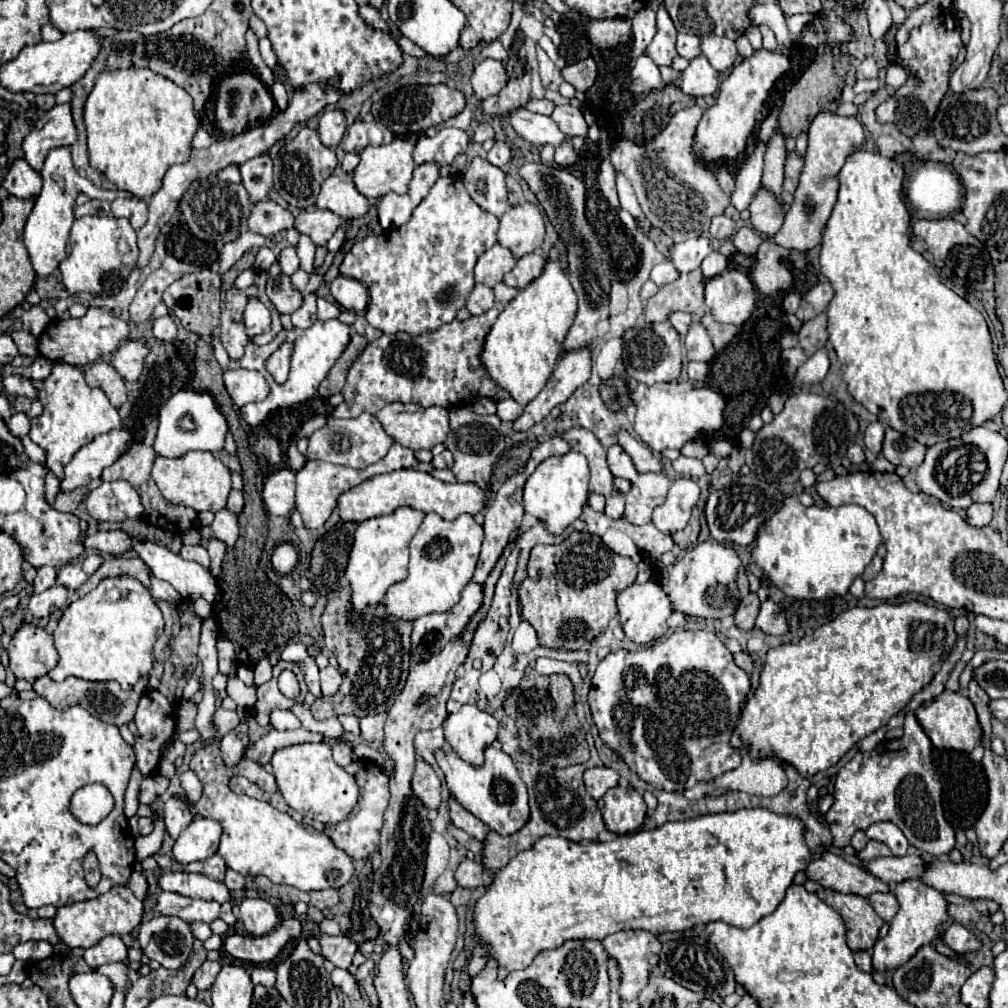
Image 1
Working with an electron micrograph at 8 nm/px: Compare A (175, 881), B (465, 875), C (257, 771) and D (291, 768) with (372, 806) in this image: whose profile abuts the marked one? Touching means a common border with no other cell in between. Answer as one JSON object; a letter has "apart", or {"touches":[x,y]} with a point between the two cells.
{"A":"apart","B":"apart","C":{"touches":[336,845]},"D":{"touches":[356,801]}}

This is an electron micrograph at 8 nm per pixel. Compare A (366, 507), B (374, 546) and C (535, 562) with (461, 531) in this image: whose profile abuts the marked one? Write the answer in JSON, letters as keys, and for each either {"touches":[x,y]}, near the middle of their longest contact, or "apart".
{"A":{"touches":[446,519]},"B":{"touches":[408,560]},"C":"apart"}

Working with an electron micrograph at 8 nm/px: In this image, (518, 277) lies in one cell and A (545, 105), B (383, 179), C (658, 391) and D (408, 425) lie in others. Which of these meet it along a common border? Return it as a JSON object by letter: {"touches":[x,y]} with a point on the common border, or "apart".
{"A":"apart","B":"apart","C":"apart","D":"apart"}

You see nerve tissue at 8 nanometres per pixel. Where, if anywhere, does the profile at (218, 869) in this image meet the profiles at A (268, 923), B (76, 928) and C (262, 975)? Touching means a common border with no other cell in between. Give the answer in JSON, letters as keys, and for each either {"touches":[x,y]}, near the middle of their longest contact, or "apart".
{"A":"apart","B":"apart","C":"apart"}

